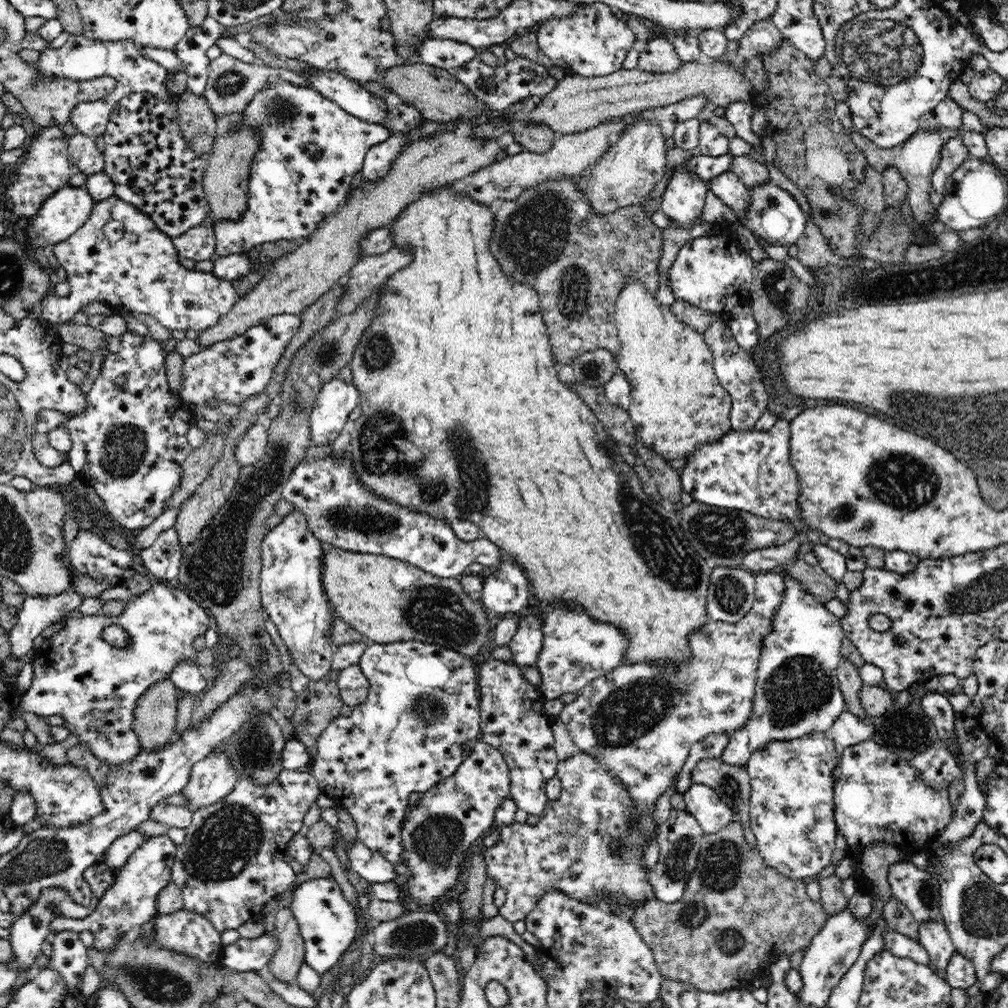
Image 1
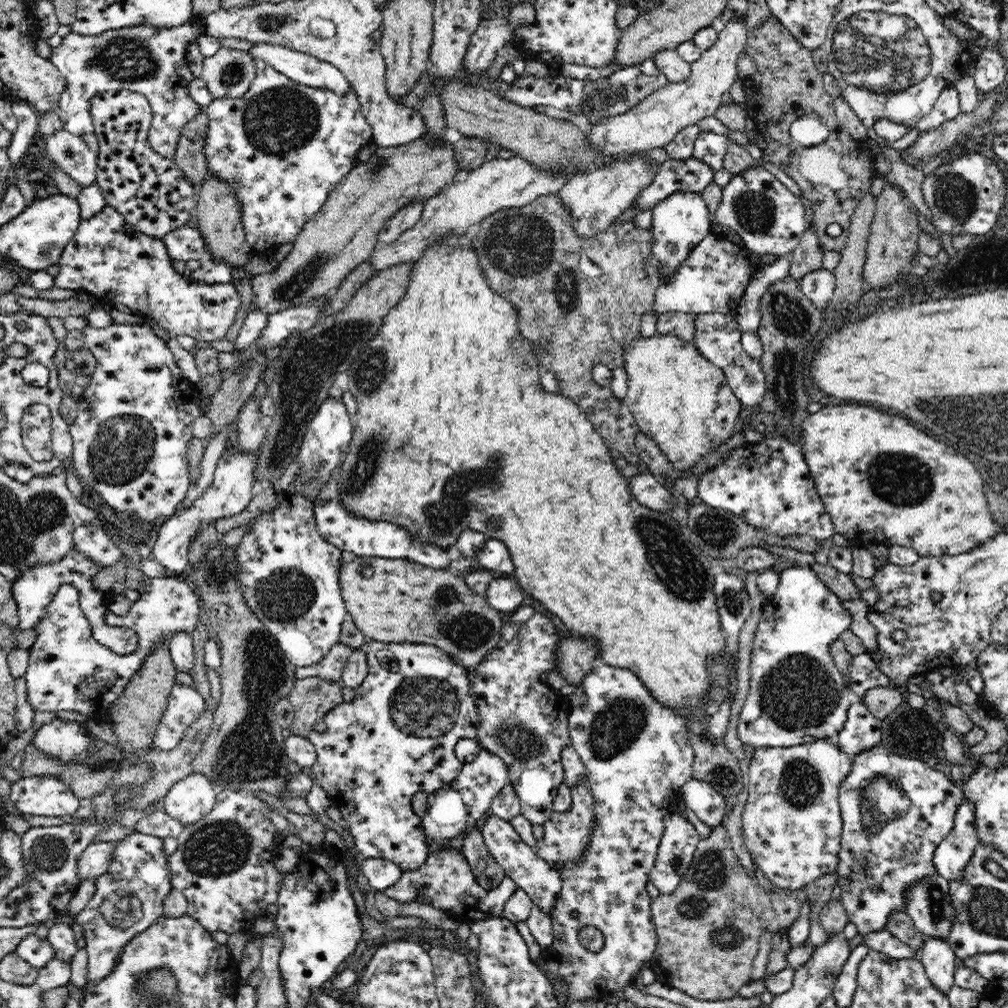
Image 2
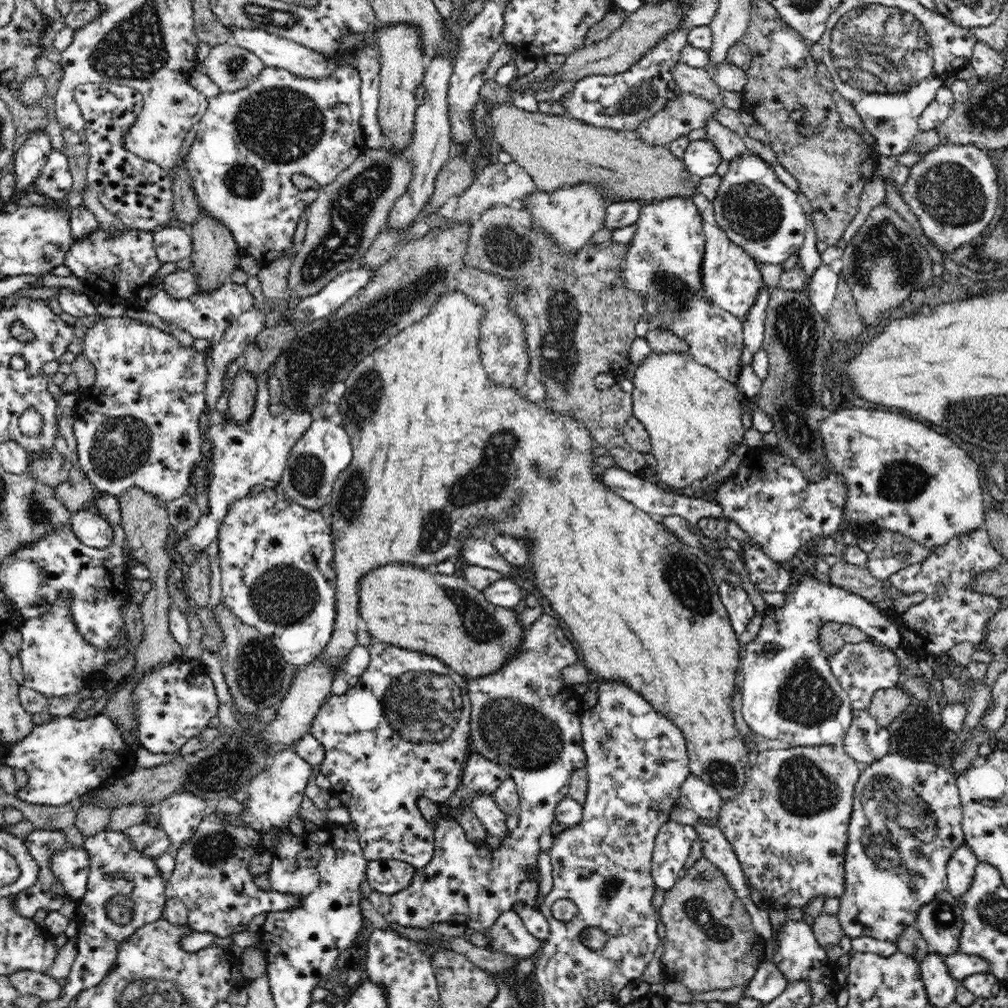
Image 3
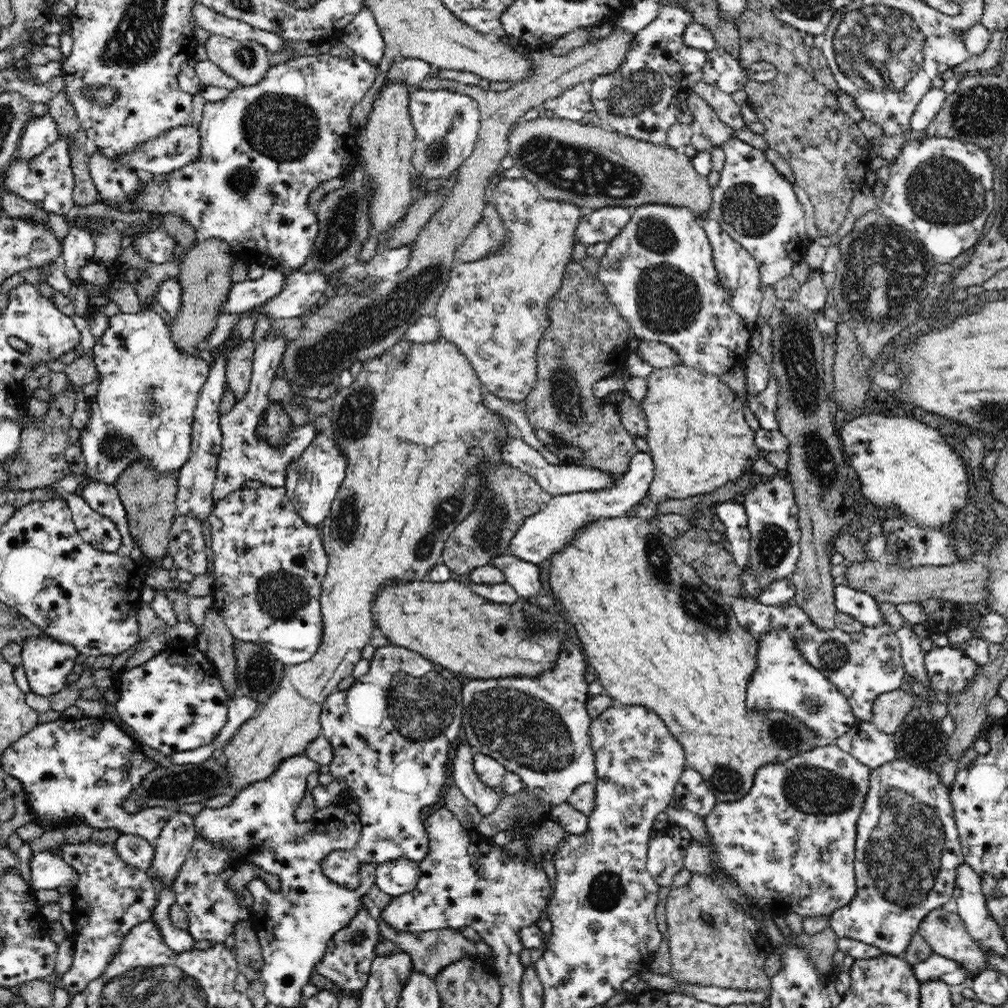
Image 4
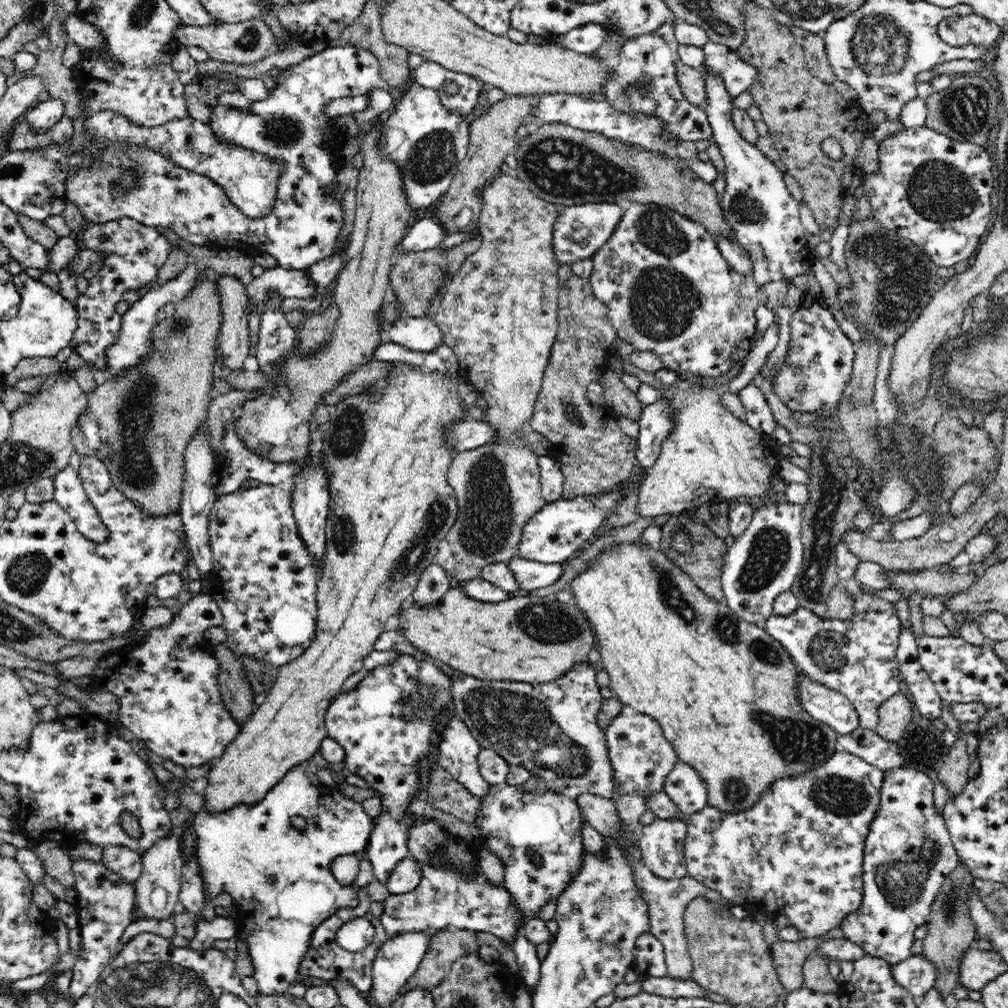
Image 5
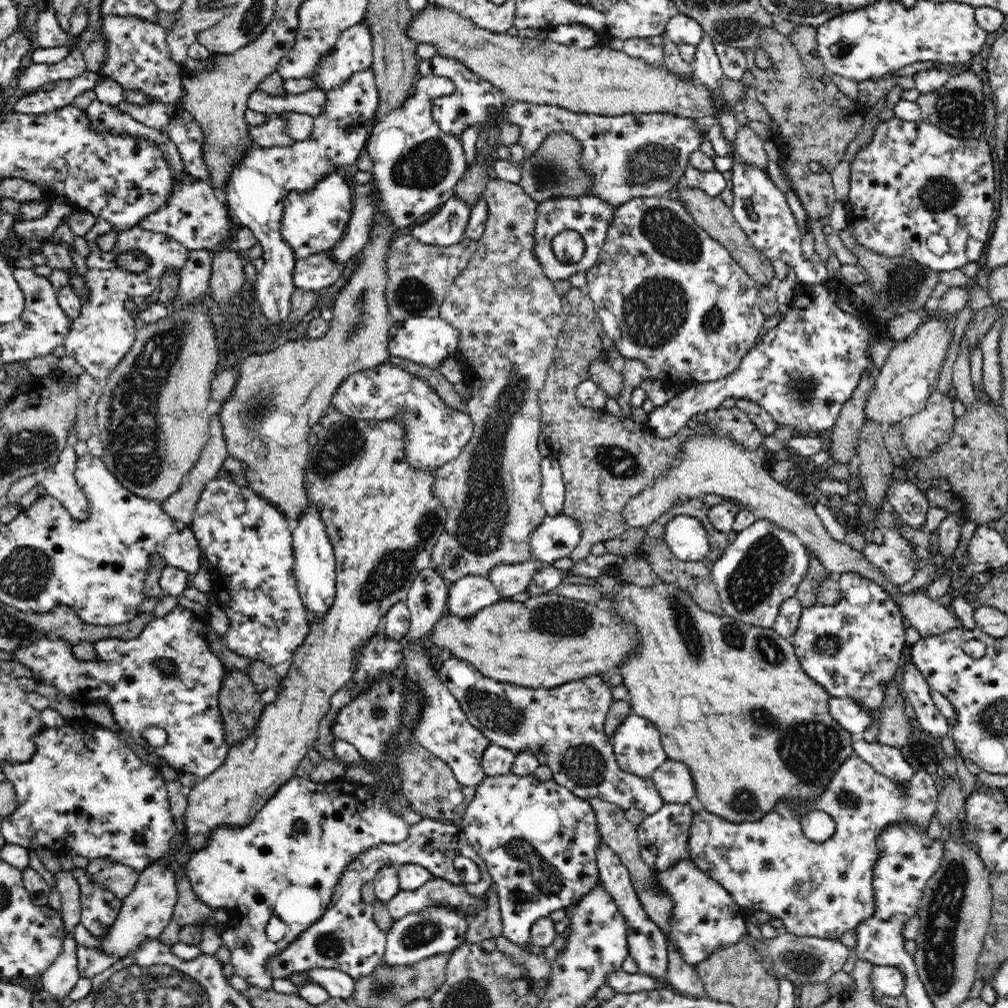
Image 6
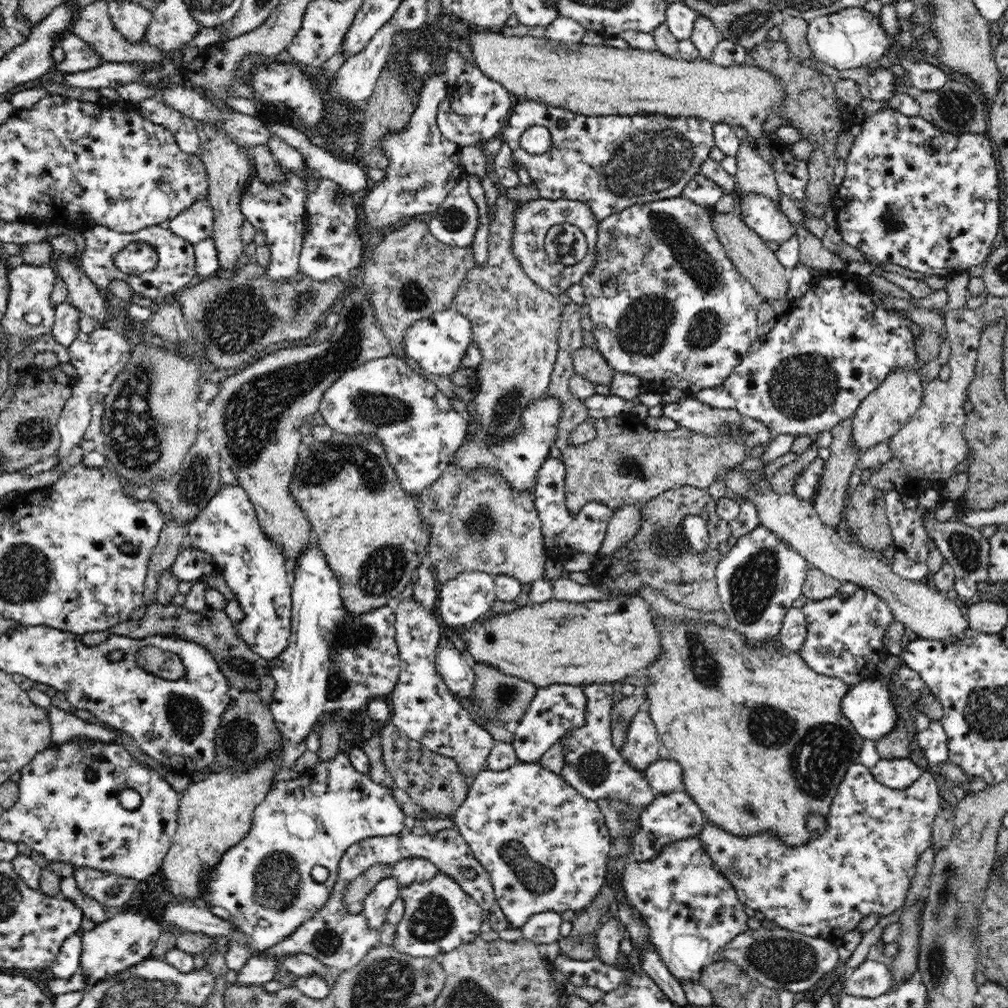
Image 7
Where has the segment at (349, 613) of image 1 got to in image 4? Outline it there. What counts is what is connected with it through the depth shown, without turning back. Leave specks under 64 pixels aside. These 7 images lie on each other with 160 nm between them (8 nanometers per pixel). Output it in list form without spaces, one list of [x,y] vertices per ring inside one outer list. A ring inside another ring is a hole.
[[[455,579],[445,580],[444,582],[432,582],[428,580],[422,580],[422,581],[412,581],[412,582],[397,582],[396,581],[390,581],[387,582],[378,592],[375,596],[372,608],[372,616],[375,622],[375,626],[379,628],[383,633],[384,636],[390,640],[394,645],[398,645],[404,648],[407,648],[408,650],[411,650],[412,652],[416,652],[418,654],[423,655],[424,658],[428,658],[428,660],[432,660],[432,662],[436,662],[436,664],[440,664],[440,666],[444,666],[444,668],[448,668],[448,670],[452,670],[452,672],[458,672],[458,674],[464,674],[464,676],[468,676],[470,679],[489,679],[489,678],[502,678],[502,676],[536,676],[536,674],[541,675],[543,672],[549,671],[552,666],[556,664],[557,660],[557,654],[560,652],[561,644],[564,639],[570,639],[568,638],[568,629],[572,628],[572,624],[568,621],[568,618],[562,613],[556,613],[554,609],[552,610],[546,610],[542,607],[536,606],[536,603],[533,601],[533,599],[528,600],[524,598],[519,598],[514,602],[514,604],[498,604],[496,602],[489,601],[488,599],[482,598],[480,595],[476,594],[471,588],[470,588],[470,582],[465,583],[463,581],[456,581]]]

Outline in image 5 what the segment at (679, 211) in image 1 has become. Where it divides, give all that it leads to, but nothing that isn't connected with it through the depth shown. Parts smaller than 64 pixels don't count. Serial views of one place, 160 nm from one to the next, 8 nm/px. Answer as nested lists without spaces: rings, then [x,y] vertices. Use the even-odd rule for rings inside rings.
[[[631,202],[608,242],[605,242],[604,246],[596,251],[592,259],[593,269],[589,281],[596,298],[608,307],[608,318],[610,319],[610,325],[616,329],[616,336],[632,344],[635,350],[652,351],[652,353],[658,355],[664,363],[664,368],[675,372],[689,370],[696,375],[716,378],[726,374],[732,366],[736,366],[750,352],[756,330],[754,311],[759,304],[757,284],[752,276],[742,276],[728,266],[717,247],[715,237],[700,223],[694,222],[692,219],[680,215],[677,211],[664,205]]]

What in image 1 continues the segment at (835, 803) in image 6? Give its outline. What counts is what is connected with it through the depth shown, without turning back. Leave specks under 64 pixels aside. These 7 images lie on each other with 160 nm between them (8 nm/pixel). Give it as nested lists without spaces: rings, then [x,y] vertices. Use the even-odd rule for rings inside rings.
[[[824,733],[775,740],[751,754],[749,836],[760,855],[778,873],[807,880],[832,864],[838,831],[834,816],[834,777],[840,749]]]

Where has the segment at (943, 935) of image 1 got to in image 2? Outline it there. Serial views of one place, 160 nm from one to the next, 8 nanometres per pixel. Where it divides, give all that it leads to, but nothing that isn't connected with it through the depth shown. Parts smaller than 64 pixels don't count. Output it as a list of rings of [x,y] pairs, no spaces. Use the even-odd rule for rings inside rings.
[[[924,937],[920,963],[932,984],[936,985],[944,995],[955,984],[954,973],[958,959],[952,951],[950,943],[942,938]]]

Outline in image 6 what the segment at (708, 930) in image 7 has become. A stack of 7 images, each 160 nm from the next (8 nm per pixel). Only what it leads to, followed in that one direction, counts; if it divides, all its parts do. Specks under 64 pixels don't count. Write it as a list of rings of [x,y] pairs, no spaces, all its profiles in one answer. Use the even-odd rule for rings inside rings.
[[[682,858],[664,872],[656,872],[656,883],[659,890],[671,896],[675,903],[671,934],[666,937],[671,939],[667,942],[674,943],[691,966],[700,964],[718,948],[738,942],[749,934],[746,927],[749,911],[740,907],[730,892],[704,874],[689,858]]]

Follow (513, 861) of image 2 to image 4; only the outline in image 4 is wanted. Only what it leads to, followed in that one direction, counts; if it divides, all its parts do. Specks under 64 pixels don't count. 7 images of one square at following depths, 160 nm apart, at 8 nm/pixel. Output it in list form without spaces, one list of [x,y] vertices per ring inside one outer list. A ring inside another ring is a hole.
[[[463,742],[457,744],[455,750],[453,751],[454,758],[451,760],[450,768],[452,769],[451,776],[457,786],[463,793],[464,796],[472,803],[477,806],[477,809],[481,812],[482,816],[488,816],[492,814],[492,811],[496,810],[498,804],[500,804],[501,795],[498,795],[492,787],[489,787],[487,784],[484,784],[480,780],[480,777],[477,776],[473,767],[473,758],[475,755],[474,750],[471,748],[469,743]]]

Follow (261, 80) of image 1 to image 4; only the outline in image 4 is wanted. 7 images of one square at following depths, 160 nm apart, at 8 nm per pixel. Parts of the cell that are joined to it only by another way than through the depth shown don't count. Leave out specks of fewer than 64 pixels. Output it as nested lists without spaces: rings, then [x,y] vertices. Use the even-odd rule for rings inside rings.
[[[211,34],[205,48],[209,60],[242,87],[260,82],[271,68],[270,54],[256,40],[238,41]]]

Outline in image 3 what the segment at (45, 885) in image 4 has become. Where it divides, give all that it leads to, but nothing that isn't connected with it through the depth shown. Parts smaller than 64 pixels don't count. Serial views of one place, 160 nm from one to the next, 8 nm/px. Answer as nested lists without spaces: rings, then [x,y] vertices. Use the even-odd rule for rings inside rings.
[[[70,847],[56,852],[50,860],[52,873],[60,879],[68,898],[80,900],[87,890],[90,855],[84,847]]]

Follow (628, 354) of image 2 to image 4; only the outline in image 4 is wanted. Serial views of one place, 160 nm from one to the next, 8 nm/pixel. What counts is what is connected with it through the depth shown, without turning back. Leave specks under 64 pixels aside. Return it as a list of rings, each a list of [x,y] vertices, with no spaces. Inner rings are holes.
[[[682,363],[654,368],[646,379],[646,394],[639,403],[646,416],[646,441],[650,447],[650,457],[655,464],[655,476],[648,490],[650,500],[658,505],[668,498],[706,495],[729,482],[747,480],[752,473],[750,464],[762,459],[764,451],[756,447],[756,432],[746,423],[742,398],[715,374],[703,373]]]

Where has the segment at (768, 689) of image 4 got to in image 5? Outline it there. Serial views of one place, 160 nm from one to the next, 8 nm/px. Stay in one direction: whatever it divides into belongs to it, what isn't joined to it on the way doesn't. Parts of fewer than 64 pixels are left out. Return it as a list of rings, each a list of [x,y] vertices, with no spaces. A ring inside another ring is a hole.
[[[800,672],[797,678],[798,700],[802,708],[822,724],[827,724],[838,734],[844,736],[856,731],[859,716],[853,702],[842,694]]]

